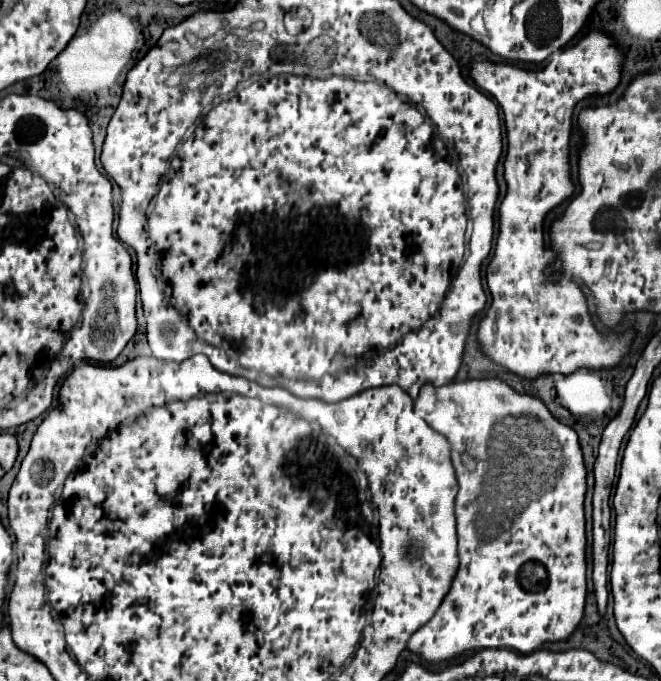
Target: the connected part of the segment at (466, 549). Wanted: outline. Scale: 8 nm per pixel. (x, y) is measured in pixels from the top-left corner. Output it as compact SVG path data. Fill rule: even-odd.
M472 379L472 381L456 381L448 383L444 387L424 387L420 391L420 399L414 401L414 411L422 419L428 421L428 425L442 433L450 445L452 445L452 463L456 469L456 477L460 483L460 491L456 497L456 530L458 537L459 567L456 579L452 583L452 589L444 597L444 603L440 605L440 611L424 625L420 627L412 639L408 641L408 649L422 655L426 661L438 663L454 659L466 651L478 651L478 649L514 649L518 653L532 653L534 649L540 649L542 643L550 641L562 641L572 635L576 625L582 621L584 615L584 601L586 601L586 531L584 531L584 493L586 493L586 467L578 443L576 431L566 427L564 423L552 419L550 411L534 399L532 395L520 395L512 387L508 387L500 379ZM484 475L508 475L508 491L510 495L480 495L482 493L482 481Z

